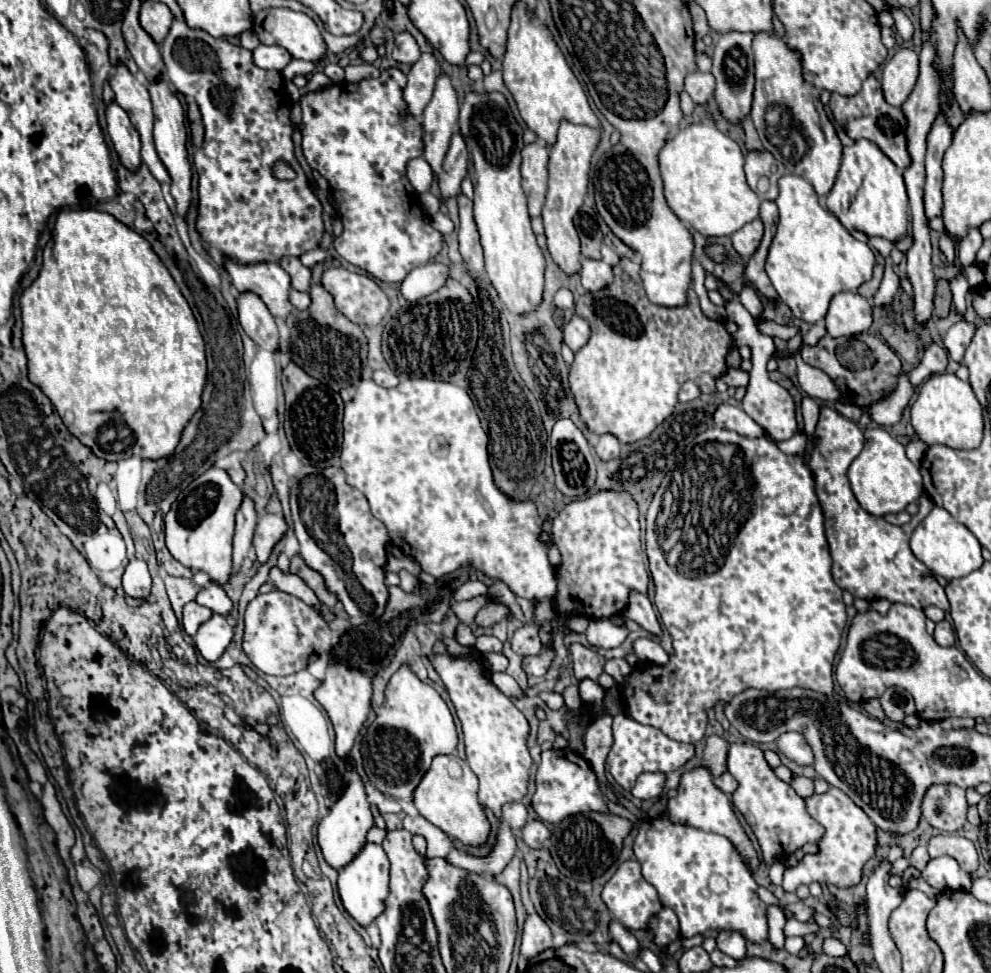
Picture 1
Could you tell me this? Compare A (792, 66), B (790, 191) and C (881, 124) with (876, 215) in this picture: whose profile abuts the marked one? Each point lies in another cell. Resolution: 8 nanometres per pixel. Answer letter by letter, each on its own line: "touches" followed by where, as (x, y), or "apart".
A: touches (836, 174)
B: touches (835, 215)
C: touches (882, 151)

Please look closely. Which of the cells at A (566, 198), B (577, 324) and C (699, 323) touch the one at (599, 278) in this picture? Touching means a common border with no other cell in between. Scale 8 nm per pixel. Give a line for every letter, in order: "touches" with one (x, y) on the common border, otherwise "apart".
A: touches (580, 264)
B: apart
C: touches (607, 285)

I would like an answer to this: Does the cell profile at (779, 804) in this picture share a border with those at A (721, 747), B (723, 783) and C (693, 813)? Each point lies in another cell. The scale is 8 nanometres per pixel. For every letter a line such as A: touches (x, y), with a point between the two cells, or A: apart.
A: touches (727, 757)
B: touches (736, 781)
C: touches (730, 801)

